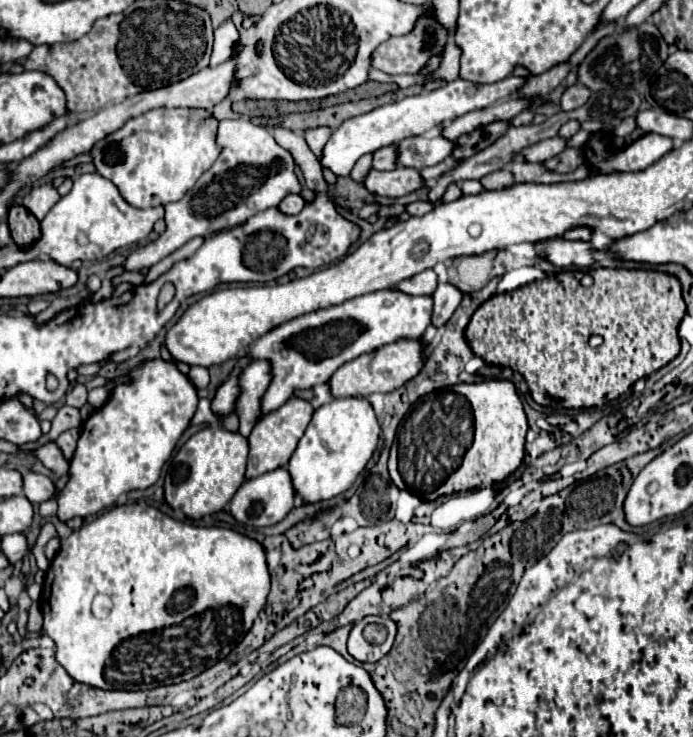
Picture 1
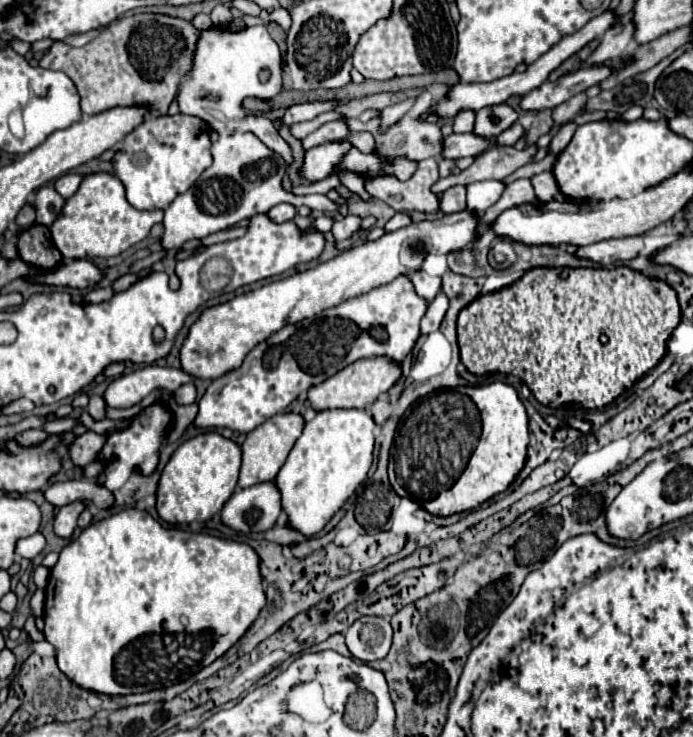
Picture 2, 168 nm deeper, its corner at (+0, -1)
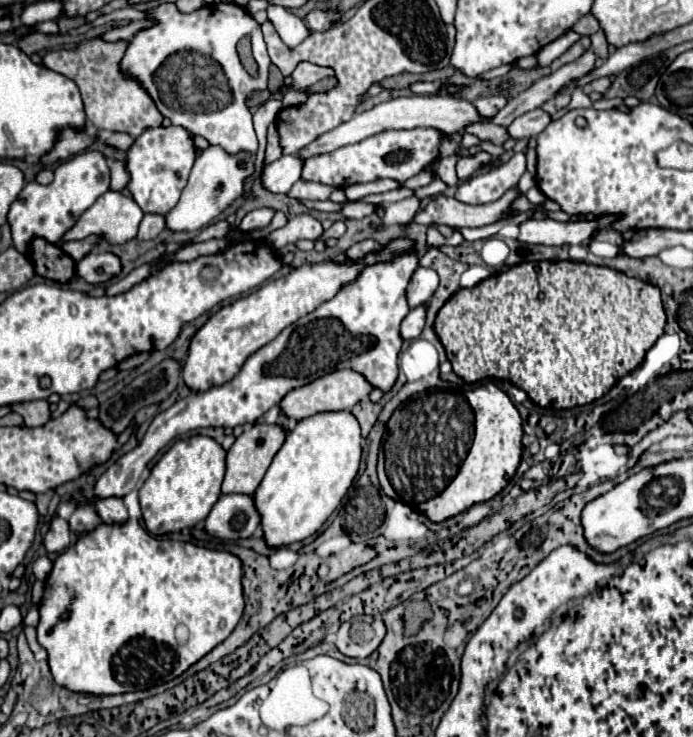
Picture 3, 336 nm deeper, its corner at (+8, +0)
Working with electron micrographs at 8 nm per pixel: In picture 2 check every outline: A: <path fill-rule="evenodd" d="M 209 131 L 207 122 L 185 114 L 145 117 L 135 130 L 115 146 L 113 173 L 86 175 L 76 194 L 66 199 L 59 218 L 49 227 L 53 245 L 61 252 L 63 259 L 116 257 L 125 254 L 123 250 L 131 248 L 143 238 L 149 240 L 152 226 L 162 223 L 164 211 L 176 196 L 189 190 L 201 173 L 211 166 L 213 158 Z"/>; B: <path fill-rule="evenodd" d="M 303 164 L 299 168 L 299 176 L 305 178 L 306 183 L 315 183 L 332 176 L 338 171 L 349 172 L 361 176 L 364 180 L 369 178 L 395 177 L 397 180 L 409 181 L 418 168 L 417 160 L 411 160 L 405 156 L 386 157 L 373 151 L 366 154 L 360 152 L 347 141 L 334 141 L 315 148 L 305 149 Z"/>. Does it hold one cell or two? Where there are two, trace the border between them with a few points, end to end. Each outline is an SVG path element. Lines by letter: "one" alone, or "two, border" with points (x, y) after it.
A: two, border (112, 174), (122, 184), (126, 199), (132, 205), (138, 209), (160, 209), (163, 211)
B: two, border (352, 145), (340, 157), (333, 168), (335, 173)

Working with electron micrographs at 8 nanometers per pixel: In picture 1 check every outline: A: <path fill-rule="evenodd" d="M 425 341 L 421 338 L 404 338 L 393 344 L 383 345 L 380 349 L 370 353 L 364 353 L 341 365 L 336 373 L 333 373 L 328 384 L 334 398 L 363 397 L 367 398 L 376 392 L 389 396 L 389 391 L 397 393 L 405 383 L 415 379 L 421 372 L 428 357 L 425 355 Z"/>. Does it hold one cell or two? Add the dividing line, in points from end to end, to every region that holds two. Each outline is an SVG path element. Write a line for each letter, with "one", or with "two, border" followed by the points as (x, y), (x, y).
A: one

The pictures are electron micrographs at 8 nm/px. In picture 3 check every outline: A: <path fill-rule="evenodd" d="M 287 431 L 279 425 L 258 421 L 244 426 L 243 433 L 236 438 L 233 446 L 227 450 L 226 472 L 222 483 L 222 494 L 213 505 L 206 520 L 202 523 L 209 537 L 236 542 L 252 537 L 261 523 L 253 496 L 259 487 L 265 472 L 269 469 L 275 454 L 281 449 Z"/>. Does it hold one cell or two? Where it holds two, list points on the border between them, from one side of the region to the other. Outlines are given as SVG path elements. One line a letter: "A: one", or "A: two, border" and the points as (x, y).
A: two, border (222, 494), (242, 492), (251, 496)

